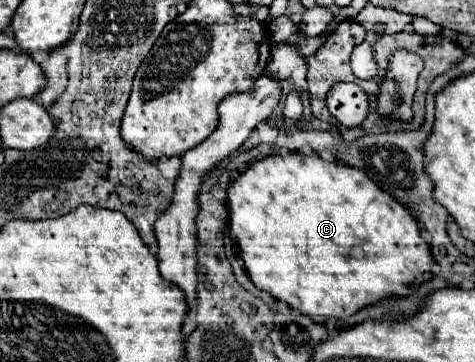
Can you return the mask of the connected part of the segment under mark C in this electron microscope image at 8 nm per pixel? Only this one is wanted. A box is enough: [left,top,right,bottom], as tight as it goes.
[227,153,431,317]

